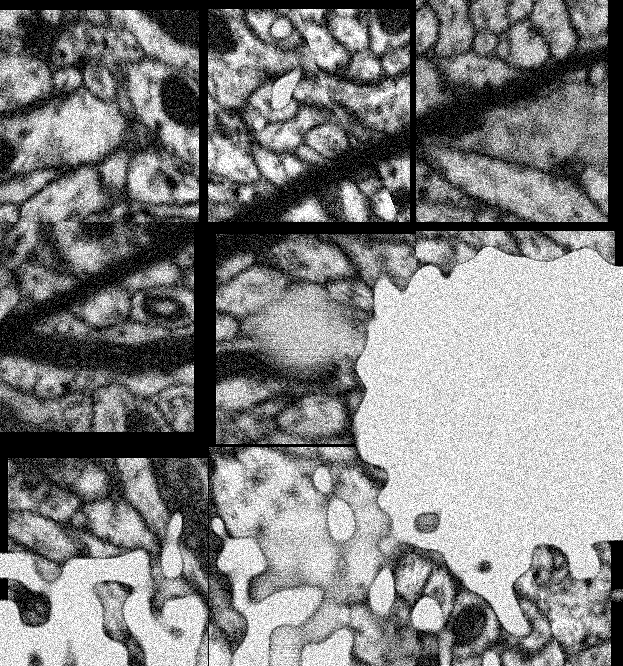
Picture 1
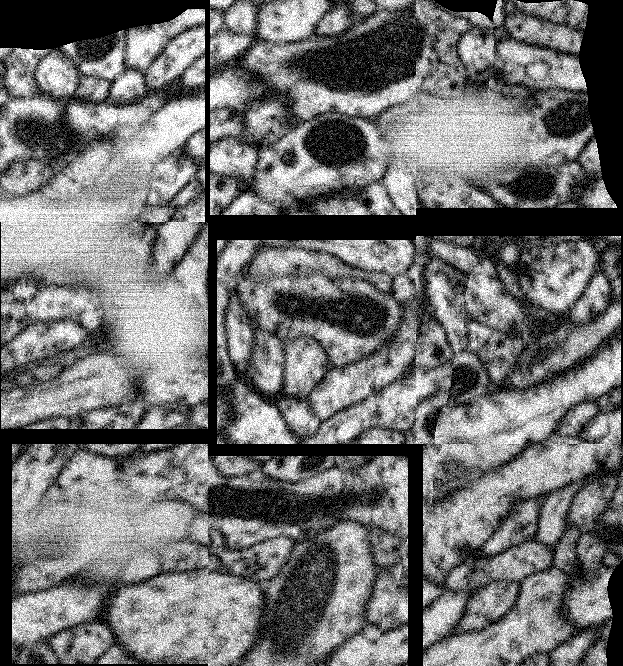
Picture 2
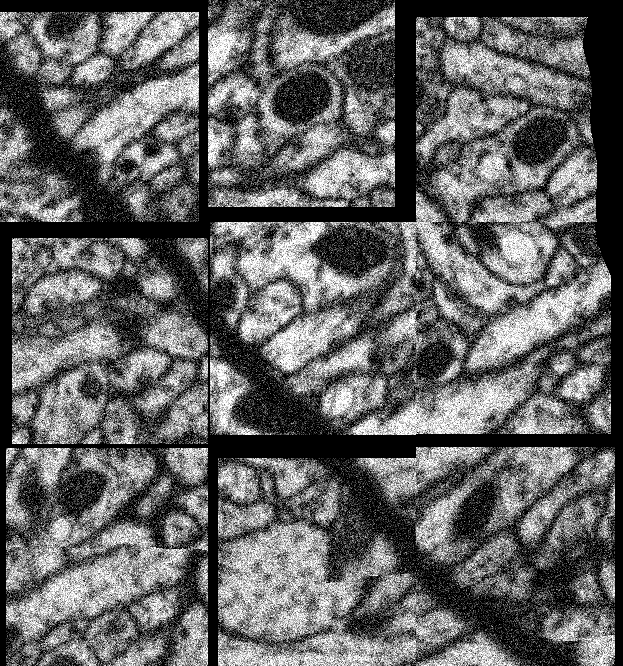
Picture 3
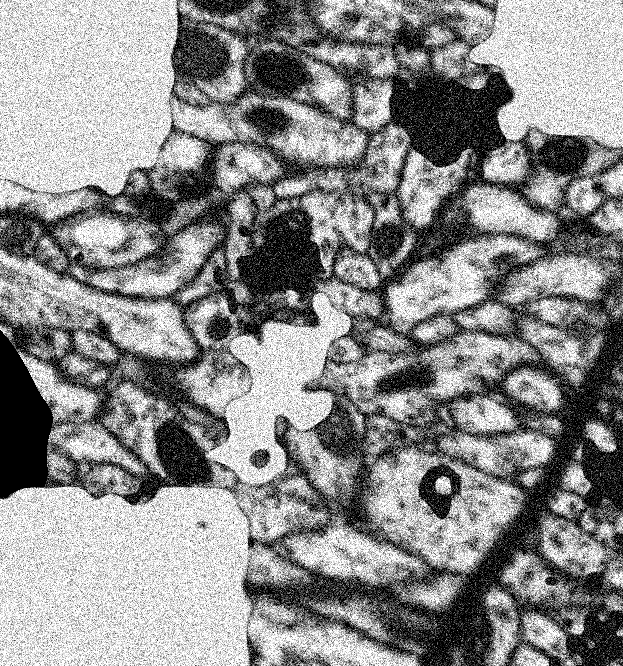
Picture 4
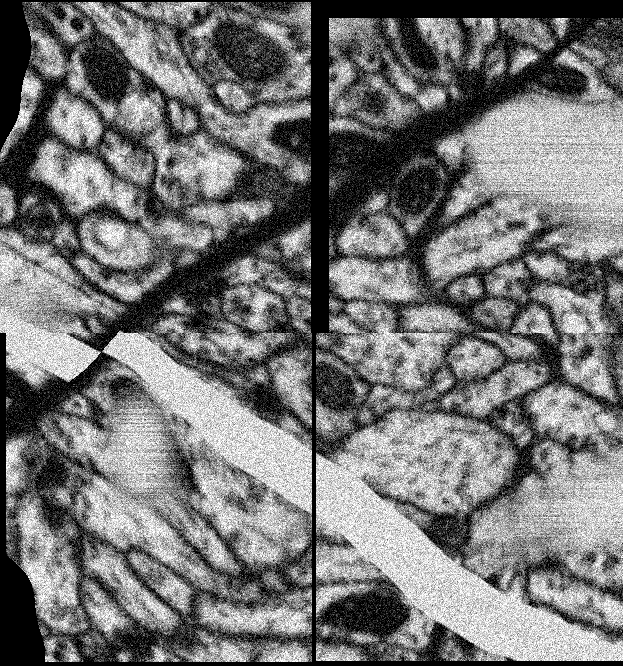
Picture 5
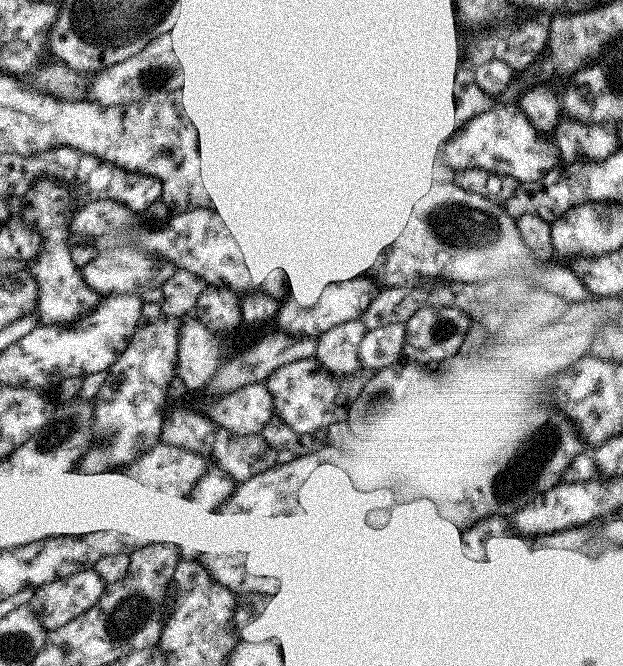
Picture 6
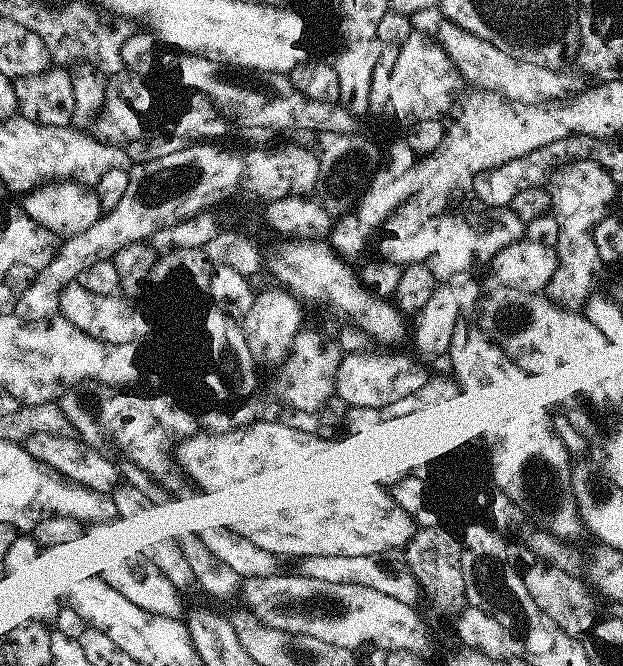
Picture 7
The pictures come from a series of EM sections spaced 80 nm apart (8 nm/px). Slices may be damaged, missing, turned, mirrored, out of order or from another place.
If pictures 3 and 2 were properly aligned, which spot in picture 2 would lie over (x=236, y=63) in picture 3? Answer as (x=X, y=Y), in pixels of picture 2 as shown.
(x=267, y=99)

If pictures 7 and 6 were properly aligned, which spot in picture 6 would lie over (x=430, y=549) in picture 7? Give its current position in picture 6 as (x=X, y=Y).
(x=200, y=584)

